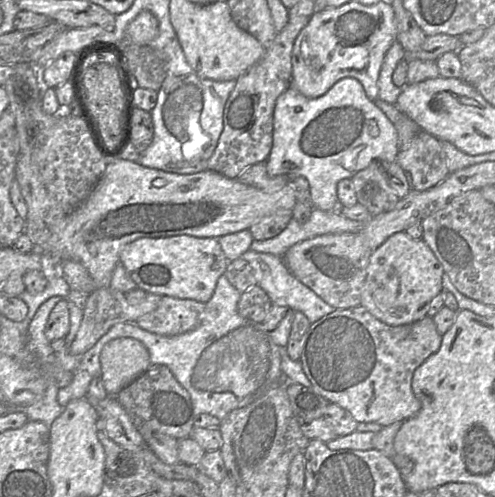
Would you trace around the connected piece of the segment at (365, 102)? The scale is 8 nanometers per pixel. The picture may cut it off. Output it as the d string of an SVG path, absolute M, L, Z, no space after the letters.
M343 78L318 98L307 98L292 87L277 98L273 114L273 146L266 166L270 176L288 175L289 181L296 176L305 177L309 183L314 209L339 211L338 182L352 179L373 162L391 164L397 161L399 151L398 135L392 122L367 97L358 80Z

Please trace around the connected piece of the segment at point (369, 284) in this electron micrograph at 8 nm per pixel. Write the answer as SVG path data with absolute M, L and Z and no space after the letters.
M405 231L394 233L370 256L367 275L362 288L361 306L388 325L404 325L421 320L427 316L431 300L443 291L443 273L444 269L441 262L422 238L413 239Z

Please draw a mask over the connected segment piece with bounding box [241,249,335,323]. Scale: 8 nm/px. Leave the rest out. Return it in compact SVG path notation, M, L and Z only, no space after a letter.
M247 250L241 256L253 268L257 284L268 294L275 305L288 306L305 314L310 323L333 312L335 308L320 298L311 288L298 280L288 269L283 258L270 253Z

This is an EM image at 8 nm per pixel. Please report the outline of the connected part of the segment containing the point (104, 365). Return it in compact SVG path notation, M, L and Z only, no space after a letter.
M122 337L108 342L100 354L101 378L109 396L116 396L123 388L142 375L151 365L146 346L137 339Z

